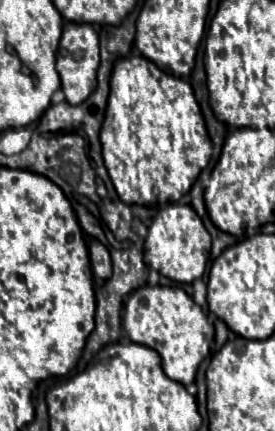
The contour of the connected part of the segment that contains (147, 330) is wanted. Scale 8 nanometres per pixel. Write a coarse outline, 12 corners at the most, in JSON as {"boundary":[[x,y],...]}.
{"boundary":[[181,288],[131,292],[123,330],[193,384],[213,326]]}

